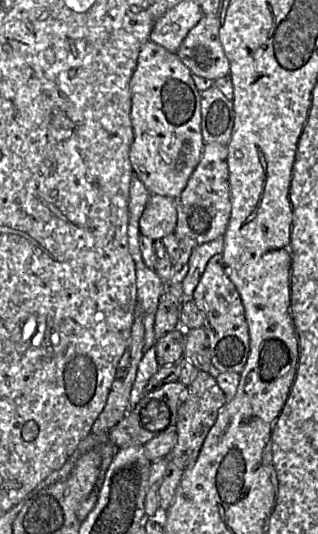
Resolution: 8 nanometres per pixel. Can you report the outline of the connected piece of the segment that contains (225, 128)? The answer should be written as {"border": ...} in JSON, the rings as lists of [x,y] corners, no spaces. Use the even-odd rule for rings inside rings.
{"border":[[[211,86],[201,91],[201,131],[205,143],[220,143],[226,145],[229,143],[235,120],[232,100],[229,100],[216,87]]]}

